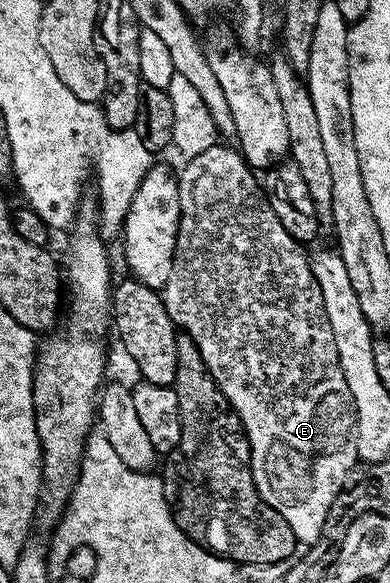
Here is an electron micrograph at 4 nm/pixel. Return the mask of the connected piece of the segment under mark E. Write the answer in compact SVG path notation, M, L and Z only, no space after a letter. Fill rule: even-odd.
M224 143L212 144L203 154L195 154L184 161L185 169L177 176L179 186L179 230L173 251L171 278L167 278L163 289L165 309L174 325L184 335L189 336L199 346L199 354L203 354L203 362L207 362L207 370L211 378L223 390L229 399L229 405L239 414L241 424L249 439L249 466L253 469L253 481L267 506L279 510L291 526L297 540L314 544L321 537L323 522L327 522L327 510L331 510L331 502L345 485L347 474L356 468L357 459L357 411L351 398L351 390L347 390L345 371L339 362L339 350L335 346L335 334L331 330L331 322L325 313L323 294L317 285L310 257L305 256L302 245L287 230L283 230L283 222L275 214L269 204L269 197L263 191L259 180L256 180L254 169L241 157L236 147L224 148Z

